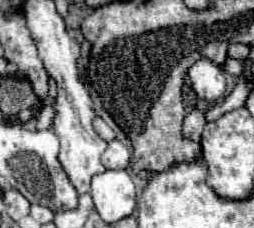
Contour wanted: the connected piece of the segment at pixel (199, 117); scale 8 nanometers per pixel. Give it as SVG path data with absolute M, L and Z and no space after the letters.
M193 107L185 119L183 119L183 137L191 139L191 141L199 141L201 139L201 133L203 133L203 127L205 127L205 111L201 107Z

